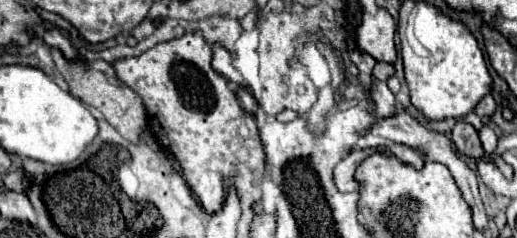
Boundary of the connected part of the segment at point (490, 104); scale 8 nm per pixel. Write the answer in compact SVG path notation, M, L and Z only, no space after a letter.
M486 95L474 109L474 113L480 115L480 117L492 117L494 111L496 111L496 101L494 101L492 95Z

